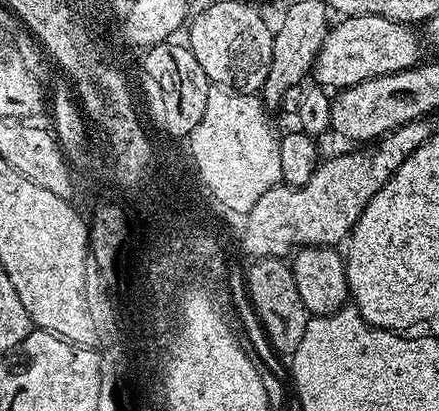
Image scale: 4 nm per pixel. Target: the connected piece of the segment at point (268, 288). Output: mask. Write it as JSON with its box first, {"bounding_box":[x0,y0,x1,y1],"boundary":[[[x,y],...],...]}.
{"bounding_box":[245,256,309,354],"boundary":[[[273,256],[255,258],[250,263],[245,268],[247,296],[255,308],[261,327],[264,328],[264,334],[277,353],[294,354],[297,346],[301,346],[301,338],[305,338],[309,313],[305,310],[305,302],[301,302],[297,282],[293,282],[290,263],[286,259]]]}

